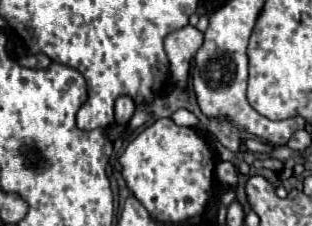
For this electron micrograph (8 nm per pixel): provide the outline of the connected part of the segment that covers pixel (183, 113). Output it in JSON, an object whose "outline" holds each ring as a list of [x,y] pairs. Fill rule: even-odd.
{"outline":[[[180,109],[180,111],[176,111],[176,113],[172,115],[172,121],[174,121],[176,125],[188,125],[188,127],[196,127],[196,129],[200,129],[200,121],[198,121],[198,117],[196,117],[194,113],[190,113],[188,109]]]}

